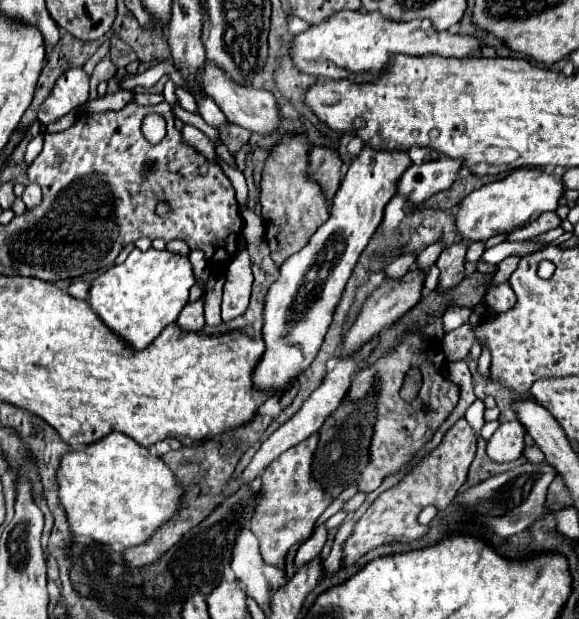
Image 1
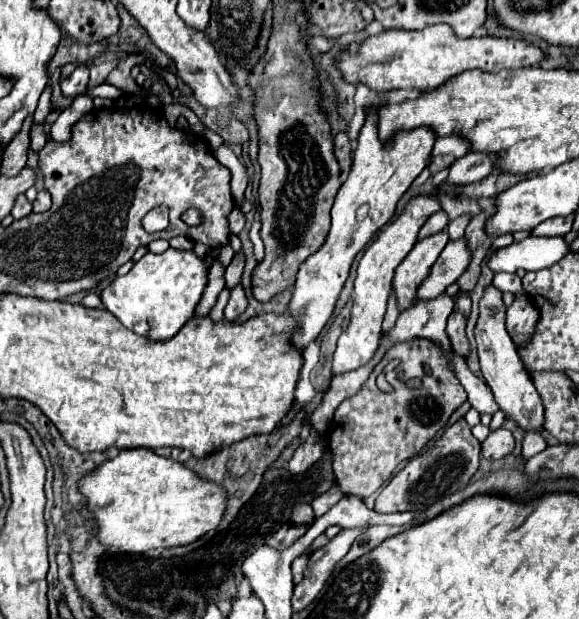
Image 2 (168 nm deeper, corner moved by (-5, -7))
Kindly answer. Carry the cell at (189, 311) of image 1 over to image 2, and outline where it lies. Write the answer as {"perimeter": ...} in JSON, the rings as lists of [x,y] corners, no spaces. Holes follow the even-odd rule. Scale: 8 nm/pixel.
{"perimeter":[[[220,248],[212,250],[210,254],[212,254],[214,262],[212,262],[212,266],[210,266],[210,274],[208,274],[208,288],[206,288],[202,300],[200,300],[198,308],[196,308],[196,314],[198,314],[198,316],[206,316],[206,314],[210,312],[210,308],[214,306],[218,294],[220,294],[222,288],[224,288],[224,270],[226,270],[226,268],[224,268],[224,266],[220,264],[220,260],[218,260]]]}

